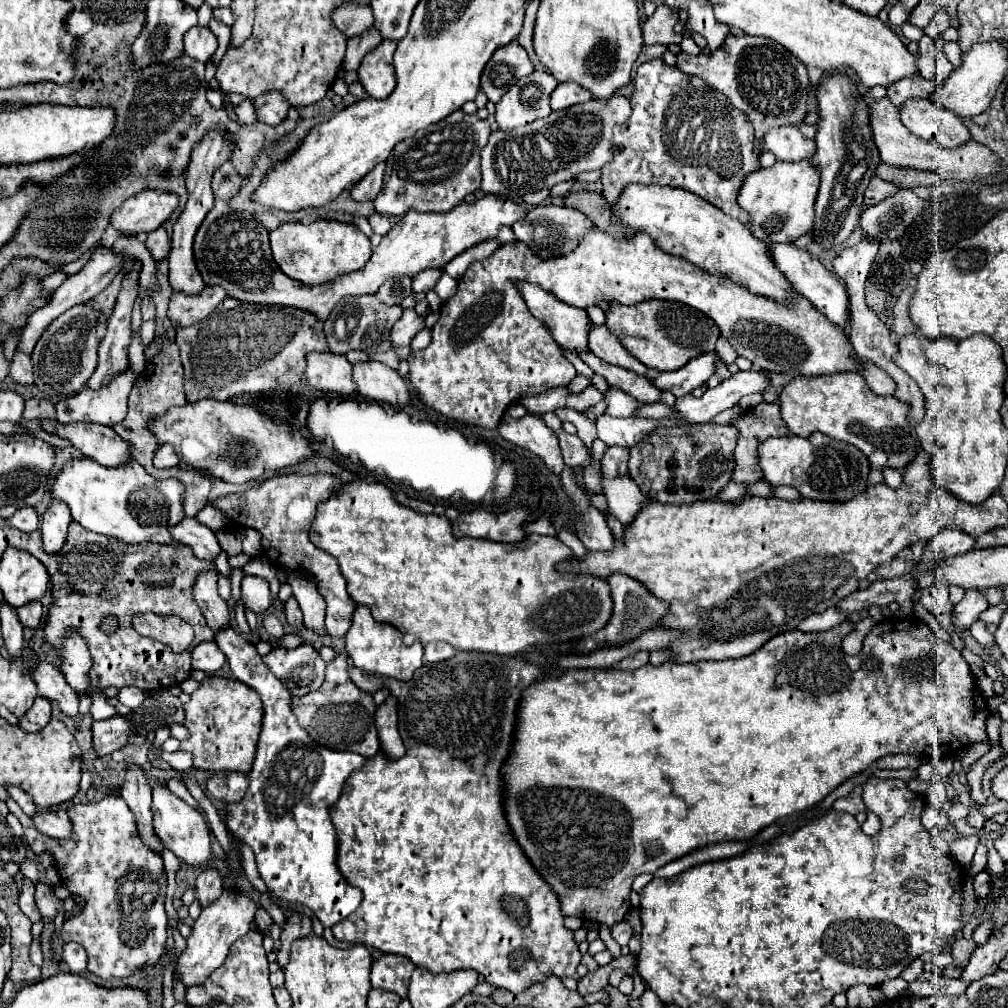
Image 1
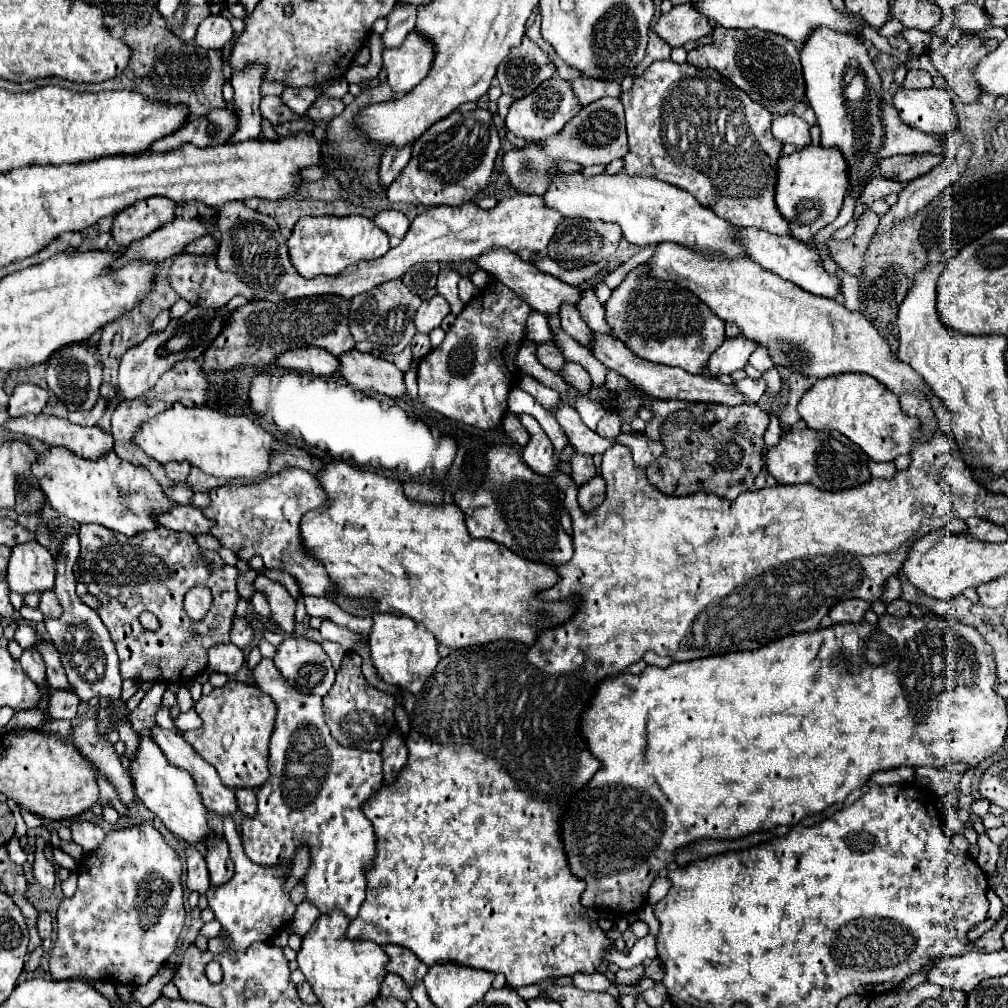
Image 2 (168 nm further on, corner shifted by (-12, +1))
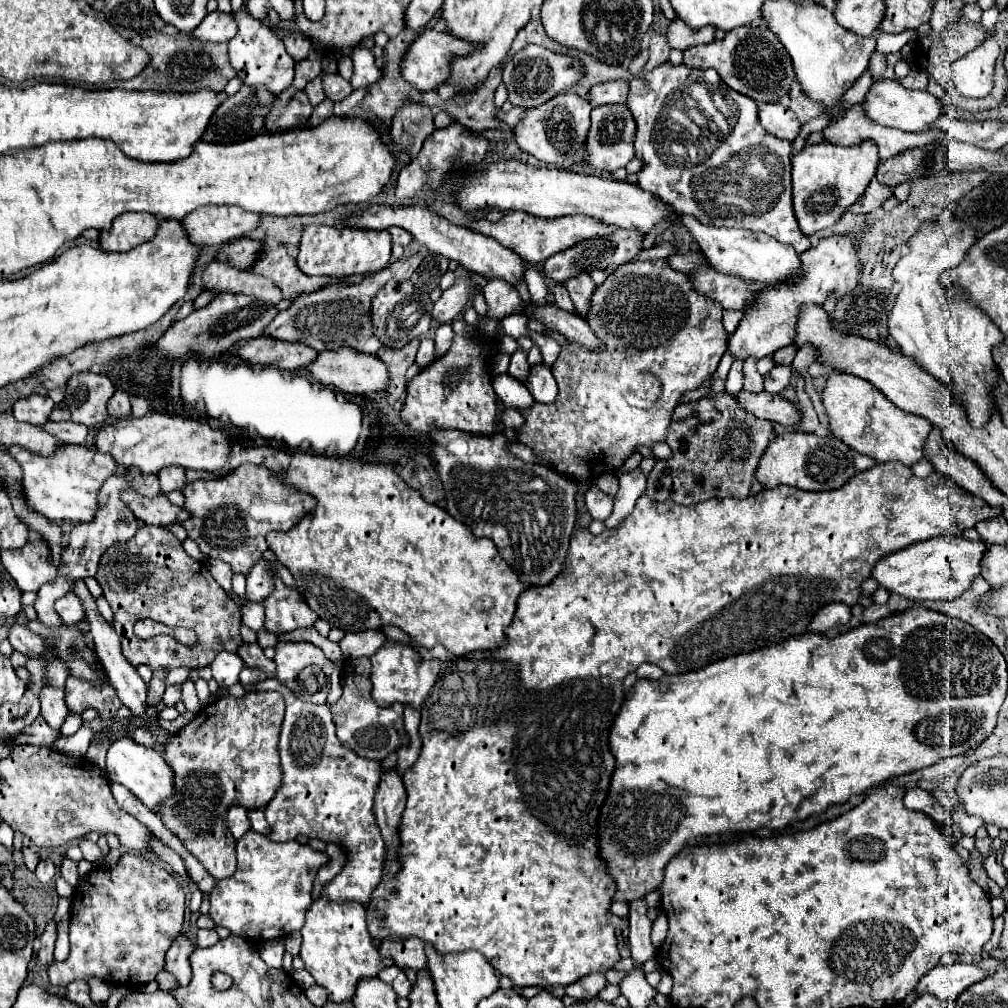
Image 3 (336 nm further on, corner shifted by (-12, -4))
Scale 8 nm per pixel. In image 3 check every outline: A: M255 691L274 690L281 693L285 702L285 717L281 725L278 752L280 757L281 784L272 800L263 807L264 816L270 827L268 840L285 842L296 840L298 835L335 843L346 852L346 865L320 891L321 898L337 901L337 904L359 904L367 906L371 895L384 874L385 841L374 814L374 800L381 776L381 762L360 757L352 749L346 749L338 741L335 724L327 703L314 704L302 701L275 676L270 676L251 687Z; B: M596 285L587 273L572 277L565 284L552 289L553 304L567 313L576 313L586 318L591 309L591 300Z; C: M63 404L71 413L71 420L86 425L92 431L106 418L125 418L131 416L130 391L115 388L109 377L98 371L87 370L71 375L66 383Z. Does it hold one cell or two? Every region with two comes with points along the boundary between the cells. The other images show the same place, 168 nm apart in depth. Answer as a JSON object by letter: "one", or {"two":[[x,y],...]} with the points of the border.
{"A":"one","B":{"two":[[565,284],[565,289],[572,301],[575,312]]},"C":{"two":[[115,388],[106,402],[106,411],[109,416]]}}

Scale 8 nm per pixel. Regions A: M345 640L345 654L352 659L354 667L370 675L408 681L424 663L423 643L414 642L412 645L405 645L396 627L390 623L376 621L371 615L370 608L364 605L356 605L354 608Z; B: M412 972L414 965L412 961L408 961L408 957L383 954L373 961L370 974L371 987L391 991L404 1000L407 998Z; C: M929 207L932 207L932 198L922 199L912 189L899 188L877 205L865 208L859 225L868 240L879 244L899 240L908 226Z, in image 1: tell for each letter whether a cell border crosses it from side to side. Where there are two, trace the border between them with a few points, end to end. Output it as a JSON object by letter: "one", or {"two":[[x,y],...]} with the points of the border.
{"A":"one","B":"one","C":"one"}

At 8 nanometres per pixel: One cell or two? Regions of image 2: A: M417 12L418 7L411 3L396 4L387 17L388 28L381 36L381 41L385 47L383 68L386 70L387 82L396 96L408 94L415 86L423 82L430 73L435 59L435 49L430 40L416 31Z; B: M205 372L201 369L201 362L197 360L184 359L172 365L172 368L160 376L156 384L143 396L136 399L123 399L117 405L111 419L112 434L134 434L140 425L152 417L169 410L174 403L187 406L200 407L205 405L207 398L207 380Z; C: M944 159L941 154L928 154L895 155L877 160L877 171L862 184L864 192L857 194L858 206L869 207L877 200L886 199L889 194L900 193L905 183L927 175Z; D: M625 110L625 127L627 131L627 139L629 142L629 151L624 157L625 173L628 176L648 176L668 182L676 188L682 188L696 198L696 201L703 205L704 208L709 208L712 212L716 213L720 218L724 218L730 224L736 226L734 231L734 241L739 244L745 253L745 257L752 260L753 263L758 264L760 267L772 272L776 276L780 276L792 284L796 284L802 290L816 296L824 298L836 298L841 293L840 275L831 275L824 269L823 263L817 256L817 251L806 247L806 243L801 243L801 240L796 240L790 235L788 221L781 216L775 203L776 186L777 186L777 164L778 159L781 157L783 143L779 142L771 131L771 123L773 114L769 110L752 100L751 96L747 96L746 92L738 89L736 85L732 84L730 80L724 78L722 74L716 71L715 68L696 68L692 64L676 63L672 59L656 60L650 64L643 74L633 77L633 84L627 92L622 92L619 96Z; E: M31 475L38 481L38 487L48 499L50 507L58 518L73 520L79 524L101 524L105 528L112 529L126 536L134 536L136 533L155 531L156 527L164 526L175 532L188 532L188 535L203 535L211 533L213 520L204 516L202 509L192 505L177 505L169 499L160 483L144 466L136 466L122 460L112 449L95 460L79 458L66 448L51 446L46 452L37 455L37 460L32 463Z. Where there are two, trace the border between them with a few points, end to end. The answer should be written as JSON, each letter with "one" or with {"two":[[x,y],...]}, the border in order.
{"A":{"two":[[415,29],[397,47],[385,48]]},"B":"one","C":{"two":[[877,171],[884,177],[903,184]]},"D":{"two":[[736,227],[751,226],[776,234],[789,234]]},"E":{"two":[[176,504],[170,510],[154,516],[159,526]]}}

